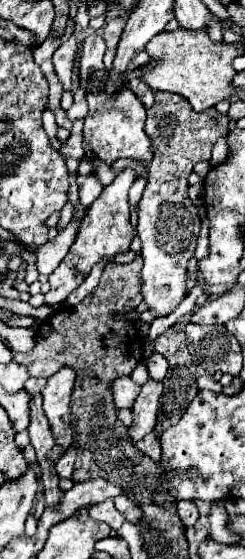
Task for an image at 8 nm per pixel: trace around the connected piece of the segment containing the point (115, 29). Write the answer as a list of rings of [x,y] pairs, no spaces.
[[[113,18],[113,20],[109,20],[109,22],[103,26],[103,38],[105,38],[105,42],[107,42],[107,52],[105,52],[105,68],[107,68],[107,70],[113,68],[113,58],[115,58],[115,50],[117,50],[119,36],[121,36],[121,32],[123,32],[123,24],[125,24],[125,20]]]

